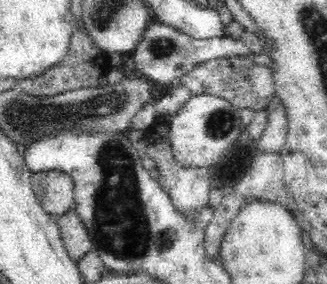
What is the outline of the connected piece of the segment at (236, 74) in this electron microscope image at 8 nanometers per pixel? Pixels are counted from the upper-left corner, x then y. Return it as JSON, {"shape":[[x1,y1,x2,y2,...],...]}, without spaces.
{"shape":[[230,55,230,57,222,57,222,59,212,59,208,63,202,63,202,65,190,69,180,81,194,95,208,93,208,95,214,95,214,97,222,97,230,105,238,107,240,111,246,109,246,107,254,109,254,113,266,111,266,107,276,97,276,87,274,87,274,81,272,81,270,67,268,65,250,63,250,57,238,57,238,55]]}

